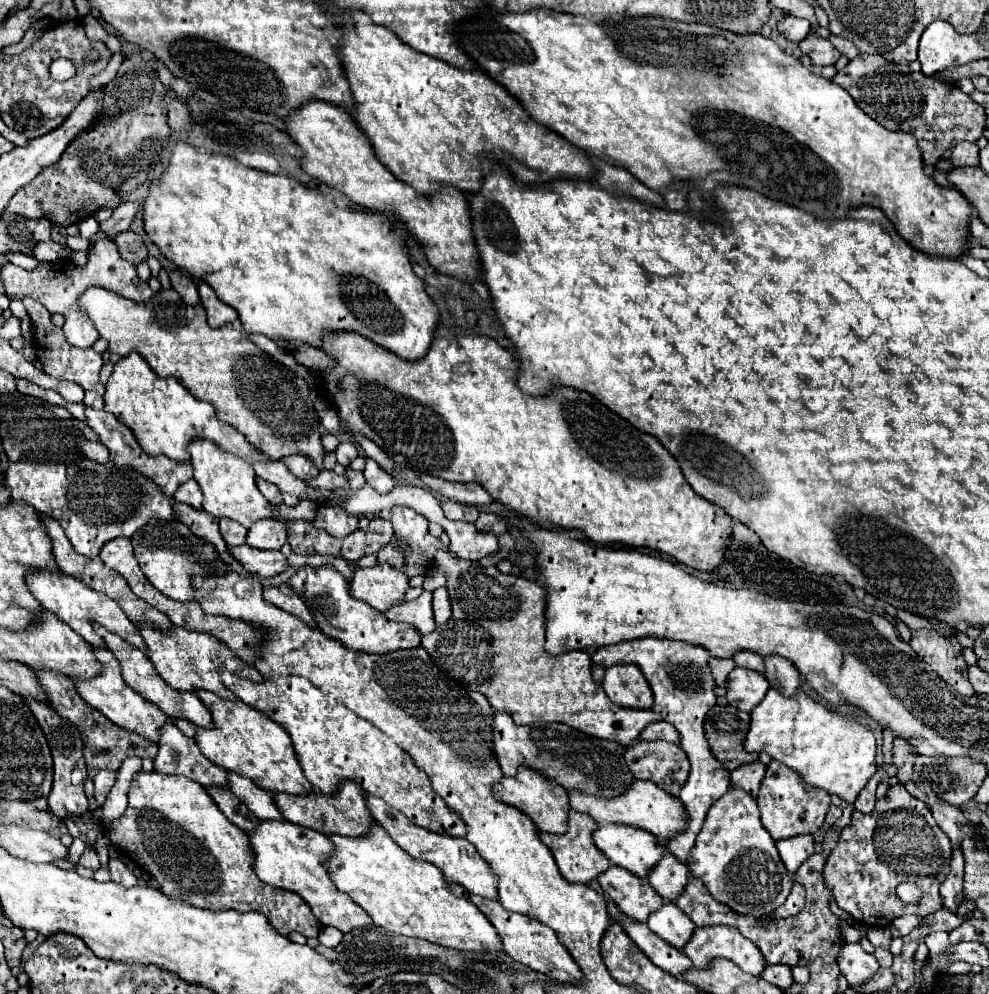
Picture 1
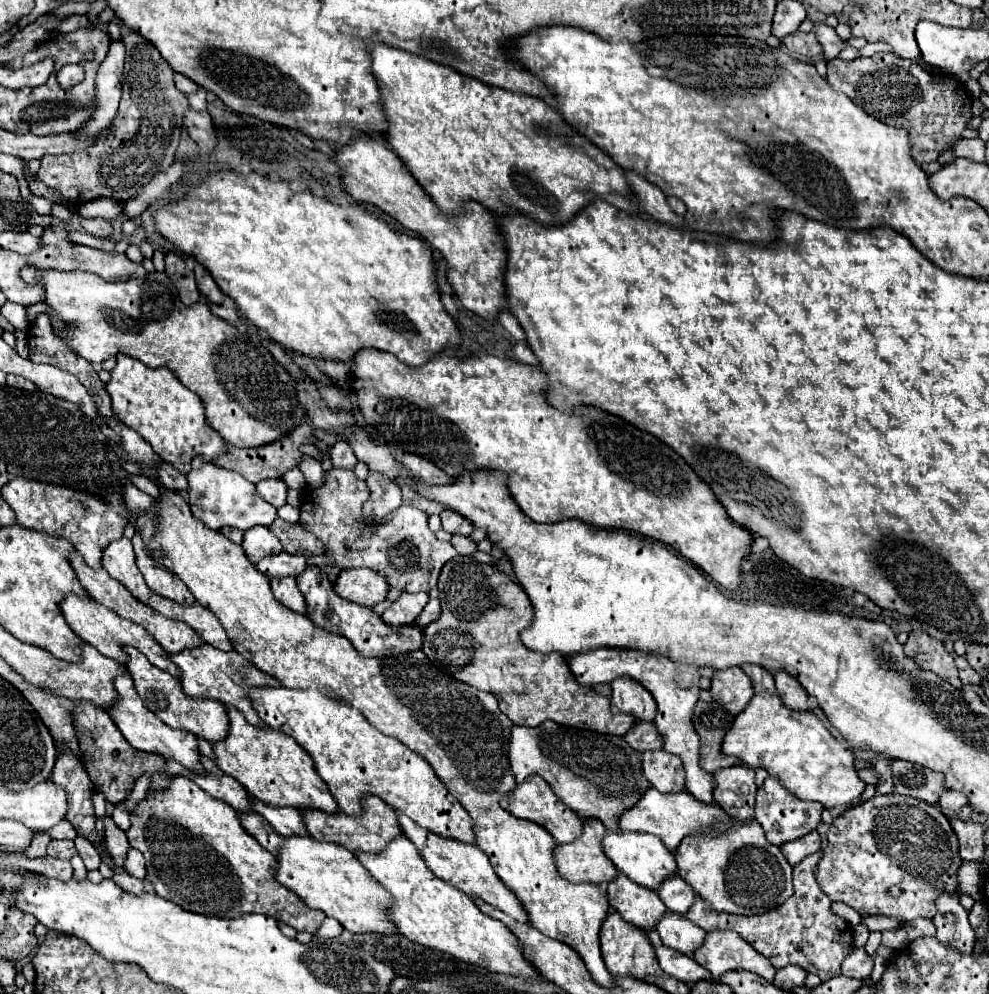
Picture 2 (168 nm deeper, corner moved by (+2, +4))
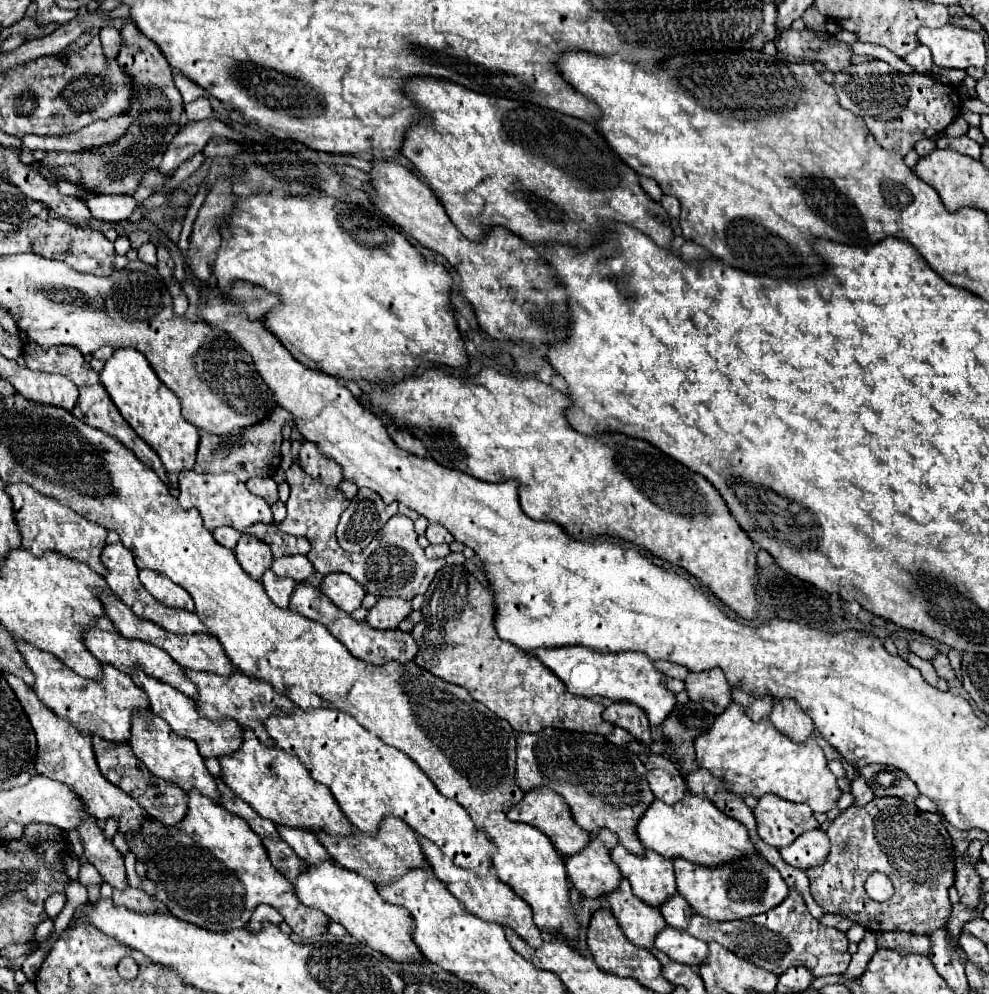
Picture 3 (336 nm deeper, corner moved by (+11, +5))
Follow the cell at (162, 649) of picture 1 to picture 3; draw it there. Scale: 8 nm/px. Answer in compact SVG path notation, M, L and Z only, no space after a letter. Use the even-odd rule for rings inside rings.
M186 670L186 674L198 686L200 698L196 700L196 708L198 708L198 712L204 718L208 718L212 722L220 722L220 720L232 718L240 726L246 726L246 728L254 730L256 736L266 746L272 746L272 738L264 730L264 718L270 718L272 714L276 714L276 710L292 710L292 706L294 706L288 696L278 696L268 682L256 680L256 678L250 678L250 676L244 676L238 670L232 676L218 676L218 674L194 672L194 670Z

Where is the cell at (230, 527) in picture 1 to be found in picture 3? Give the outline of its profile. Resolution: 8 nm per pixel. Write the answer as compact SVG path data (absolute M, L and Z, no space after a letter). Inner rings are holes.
M216 528L212 534L214 534L216 542L222 544L222 546L226 546L226 548L234 548L234 546L238 544L240 536L242 536L242 534L240 534L238 530L234 530L234 528Z

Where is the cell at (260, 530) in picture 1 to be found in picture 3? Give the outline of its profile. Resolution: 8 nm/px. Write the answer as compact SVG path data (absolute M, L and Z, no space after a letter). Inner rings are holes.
M242 534L240 542L234 548L234 554L240 566L244 568L244 572L248 572L248 576L254 580L260 580L262 574L272 566L272 560L274 560L270 546L248 534Z

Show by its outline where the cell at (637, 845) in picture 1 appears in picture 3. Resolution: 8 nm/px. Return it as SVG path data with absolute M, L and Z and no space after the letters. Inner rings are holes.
M624 846L612 850L612 860L622 876L632 884L632 892L648 906L660 908L668 898L676 896L676 880L672 860L646 850L644 856L628 852Z

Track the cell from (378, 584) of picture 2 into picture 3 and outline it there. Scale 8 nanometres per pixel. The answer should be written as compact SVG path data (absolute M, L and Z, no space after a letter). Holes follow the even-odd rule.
M334 572L334 574L328 574L324 576L322 584L320 584L320 590L344 612L354 612L360 604L362 604L362 598L364 598L364 590L362 586L356 584L354 578L350 578L348 574L340 574L340 572Z

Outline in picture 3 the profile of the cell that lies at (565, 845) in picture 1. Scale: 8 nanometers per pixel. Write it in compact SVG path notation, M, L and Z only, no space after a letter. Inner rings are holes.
M602 830L592 836L580 854L566 858L566 872L574 888L586 898L606 896L620 886L622 874L610 858L610 850L616 844L618 838L610 830Z

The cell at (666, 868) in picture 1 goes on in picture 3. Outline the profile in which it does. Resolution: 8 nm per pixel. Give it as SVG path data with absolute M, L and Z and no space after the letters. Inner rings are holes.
M676 894L666 904L662 904L660 912L662 912L666 924L672 926L672 928L678 928L678 930L686 930L688 928L688 918L692 918L692 914L694 914L690 904L680 894Z

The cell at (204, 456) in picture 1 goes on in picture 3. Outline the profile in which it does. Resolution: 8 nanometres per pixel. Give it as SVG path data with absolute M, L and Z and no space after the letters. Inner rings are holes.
M194 470L180 474L180 496L178 502L182 508L196 508L204 520L204 526L208 530L214 530L218 526L232 526L236 530L244 530L256 522L272 524L272 510L270 506L260 498L254 496L246 484L238 482L234 474L196 474Z

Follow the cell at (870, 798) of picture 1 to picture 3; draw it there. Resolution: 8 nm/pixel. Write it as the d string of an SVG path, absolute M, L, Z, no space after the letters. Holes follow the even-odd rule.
M790 890L788 898L780 906L752 918L742 918L734 922L714 922L694 914L688 926L688 934L704 942L718 942L740 958L776 976L784 974L792 966L806 966L814 976L844 974L850 964L846 934L836 928L826 928L818 920L814 920L806 910L802 894L798 894L796 890Z

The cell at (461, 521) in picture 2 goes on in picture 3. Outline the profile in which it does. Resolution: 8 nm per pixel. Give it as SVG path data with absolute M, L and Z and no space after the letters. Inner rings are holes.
M430 524L428 530L426 530L426 538L428 538L430 544L442 544L442 542L450 544L454 540L452 534L444 526L440 526L440 524Z

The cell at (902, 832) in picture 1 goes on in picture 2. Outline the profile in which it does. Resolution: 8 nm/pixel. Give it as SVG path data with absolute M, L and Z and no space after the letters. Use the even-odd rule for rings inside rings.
M897 793L881 795L847 809L841 817L831 823L827 833L827 847L821 863L817 865L815 879L819 887L833 899L853 907L861 917L869 915L889 915L907 923L915 917L933 919L935 899L941 893L957 891L957 869L961 865L957 837L937 805L921 803L913 797L903 797ZM899 885L903 893L899 897L889 895L889 887Z

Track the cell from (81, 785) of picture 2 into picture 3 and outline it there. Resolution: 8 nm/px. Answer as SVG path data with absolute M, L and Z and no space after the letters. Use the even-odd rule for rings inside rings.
M86 816L82 820L78 834L82 836L88 862L96 866L96 870L100 872L104 882L116 890L128 888L122 854L114 848L112 840L108 840L102 834L102 830L96 826L96 820L92 816Z

